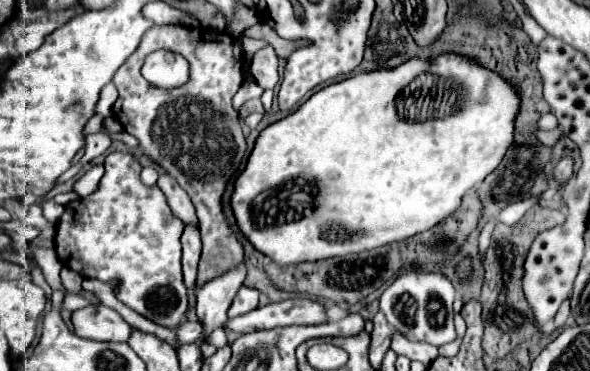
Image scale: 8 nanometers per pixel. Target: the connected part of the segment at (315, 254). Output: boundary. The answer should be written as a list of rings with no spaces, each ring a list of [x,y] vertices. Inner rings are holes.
[[[455,52],[439,54],[435,58],[411,58],[403,62],[401,66],[393,70],[373,70],[373,72],[361,72],[351,78],[345,78],[341,82],[329,84],[321,88],[317,94],[313,94],[297,112],[285,116],[283,120],[267,126],[249,156],[249,162],[243,170],[243,174],[235,182],[235,192],[231,196],[231,206],[237,218],[237,226],[241,232],[249,238],[249,242],[269,256],[275,264],[287,266],[287,264],[301,264],[301,262],[317,262],[321,258],[333,258],[333,256],[347,256],[361,250],[373,250],[377,246],[385,246],[389,242],[411,238],[419,232],[429,230],[433,224],[439,224],[443,218],[451,216],[459,204],[461,198],[475,186],[483,182],[497,166],[501,164],[501,158],[507,154],[509,146],[513,144],[513,132],[515,132],[515,118],[517,110],[521,106],[521,100],[517,98],[517,88],[509,84],[503,76],[497,72],[481,66],[477,58],[473,56],[461,56]],[[419,74],[425,74],[425,98],[409,98],[409,118],[399,114],[397,110],[397,98],[401,96],[403,88],[411,84]]]

